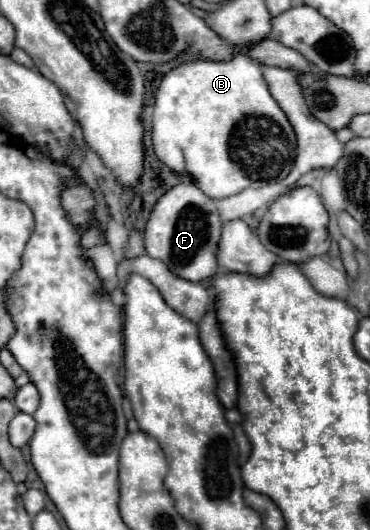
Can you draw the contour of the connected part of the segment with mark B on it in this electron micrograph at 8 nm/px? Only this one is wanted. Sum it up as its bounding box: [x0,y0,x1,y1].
[151,52,297,198]

